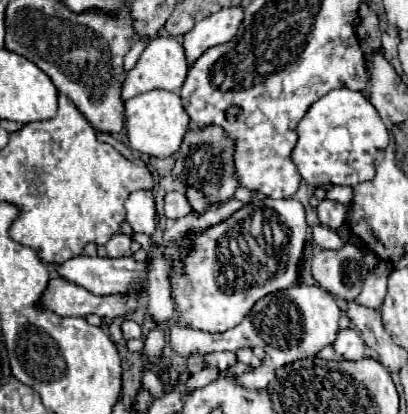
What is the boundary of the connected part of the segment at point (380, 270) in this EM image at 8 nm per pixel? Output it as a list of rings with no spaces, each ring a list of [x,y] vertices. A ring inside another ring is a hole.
[[[380,260],[380,262],[376,264],[376,268],[368,272],[368,278],[364,280],[364,288],[362,288],[360,296],[356,298],[356,302],[362,304],[362,306],[380,308],[382,302],[384,302],[384,298],[386,298],[390,272],[392,272],[390,264],[384,262],[384,260]]]

